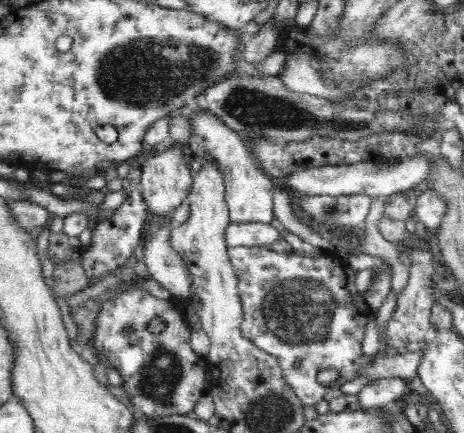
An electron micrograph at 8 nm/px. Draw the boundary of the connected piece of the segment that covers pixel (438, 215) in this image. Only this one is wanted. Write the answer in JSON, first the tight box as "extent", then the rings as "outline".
{"extent":[414,188,447,230],"outline":[[[422,188],[415,193],[414,213],[427,230],[438,230],[447,206],[438,193]]]}

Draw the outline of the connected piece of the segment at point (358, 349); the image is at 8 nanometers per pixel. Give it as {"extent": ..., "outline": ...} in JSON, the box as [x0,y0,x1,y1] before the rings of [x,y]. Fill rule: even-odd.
{"extent":[228,247,372,407],"outline":[[[228,247],[230,262],[235,268],[239,295],[243,306],[241,333],[244,335],[245,339],[248,339],[258,348],[277,358],[277,362],[279,362],[279,365],[282,368],[284,380],[286,380],[288,387],[292,389],[292,393],[294,393],[294,395],[300,399],[303,405],[313,407],[315,407],[318,402],[324,400],[325,394],[330,392],[330,390],[341,389],[341,387],[346,384],[346,382],[350,382],[355,378],[358,378],[358,376],[361,376],[363,371],[367,368],[367,366],[370,365],[372,361],[371,356],[364,355],[362,352],[362,340],[364,338],[364,330],[366,328],[366,319],[372,316],[372,312],[368,306],[368,303],[366,303],[364,298],[361,297],[361,294],[357,289],[355,283],[355,276],[357,272],[352,269],[348,263],[346,263],[345,254],[341,251],[336,251],[334,254],[331,254],[320,251],[318,247],[314,247],[314,249],[319,251],[318,255],[315,257],[308,257],[298,253],[297,251],[276,252],[268,247]],[[331,369],[338,371],[341,378],[329,386],[322,386],[322,384],[320,384],[320,382],[317,380],[318,374],[320,374],[320,372],[324,372],[325,370]]]}

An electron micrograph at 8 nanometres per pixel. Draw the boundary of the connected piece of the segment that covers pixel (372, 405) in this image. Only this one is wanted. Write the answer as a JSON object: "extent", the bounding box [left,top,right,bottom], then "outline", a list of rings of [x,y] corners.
{"extent":[356,378,409,411],"outline":[[[384,378],[374,381],[358,393],[356,400],[360,409],[370,411],[389,407],[396,400],[406,396],[409,387],[401,378]]]}

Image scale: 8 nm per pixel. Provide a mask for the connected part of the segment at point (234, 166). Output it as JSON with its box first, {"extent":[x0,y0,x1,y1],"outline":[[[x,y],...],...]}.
{"extent":[186,108,274,224],"outline":[[[199,108],[192,118],[192,136],[186,148],[188,155],[194,156],[200,165],[206,161],[214,161],[225,179],[225,199],[229,208],[229,217],[234,224],[244,222],[263,222],[268,224],[274,218],[273,179],[258,169],[249,153],[248,136],[236,132],[226,126],[214,113]]]}

